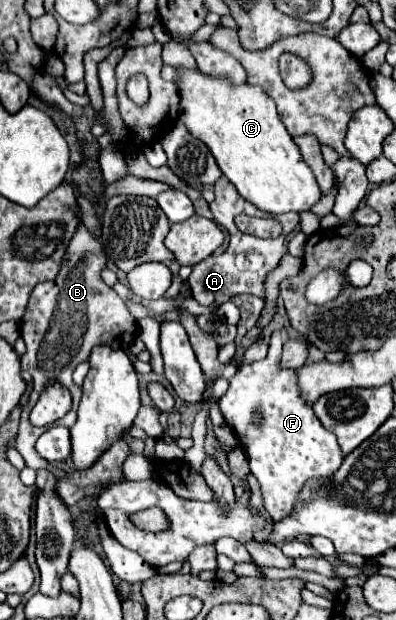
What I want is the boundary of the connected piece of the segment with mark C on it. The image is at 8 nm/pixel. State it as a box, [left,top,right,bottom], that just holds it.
[176,68,320,214]

